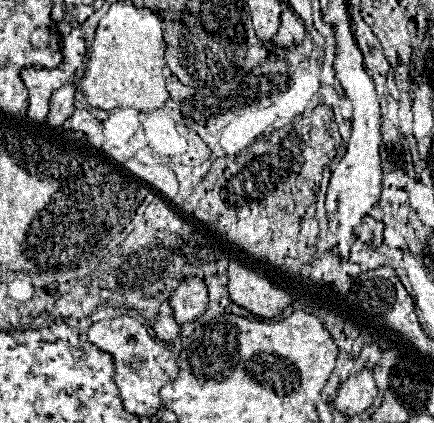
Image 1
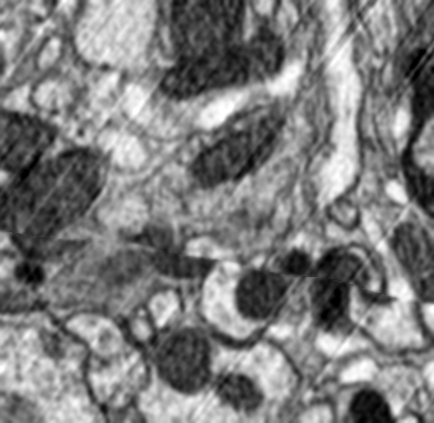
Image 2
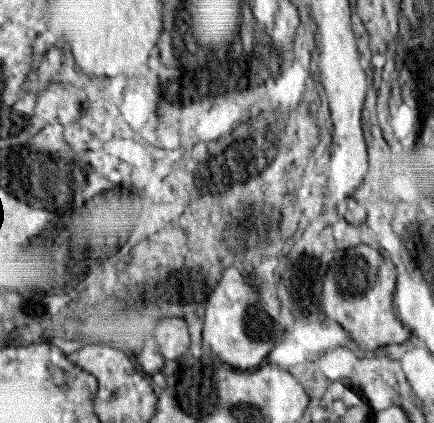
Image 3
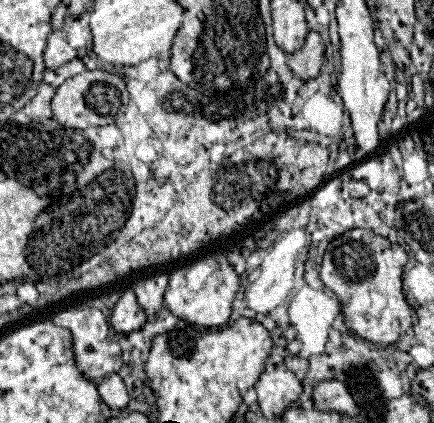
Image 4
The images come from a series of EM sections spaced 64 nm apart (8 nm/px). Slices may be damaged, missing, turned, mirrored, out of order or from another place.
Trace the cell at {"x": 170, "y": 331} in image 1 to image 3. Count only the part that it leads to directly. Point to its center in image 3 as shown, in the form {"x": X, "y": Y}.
{"x": 152, "y": 360}

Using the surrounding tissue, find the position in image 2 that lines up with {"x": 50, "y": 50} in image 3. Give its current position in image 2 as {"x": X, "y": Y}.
{"x": 49, "y": 36}

